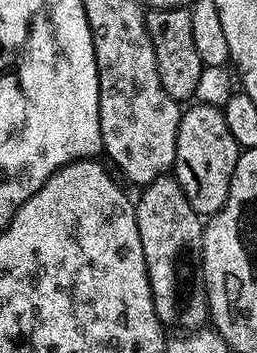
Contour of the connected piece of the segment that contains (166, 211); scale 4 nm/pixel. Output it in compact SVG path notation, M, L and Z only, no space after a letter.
M161 175L155 178L141 193L142 198L137 198L134 214L140 231L140 243L144 247L144 263L156 315L162 320L163 326L179 325L182 331L197 330L208 321L205 304L182 304L189 299L194 284L200 281L196 270L200 265L198 244L202 240L203 218L192 211L180 183L173 176Z

